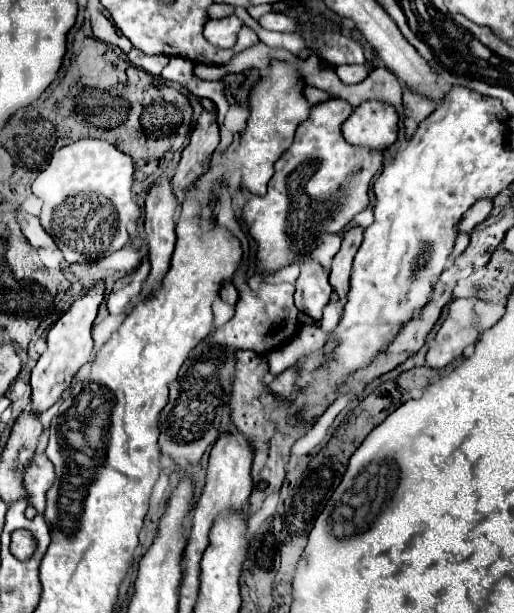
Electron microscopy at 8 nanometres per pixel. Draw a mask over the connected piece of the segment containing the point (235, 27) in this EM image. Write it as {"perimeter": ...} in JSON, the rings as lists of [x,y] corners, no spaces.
{"perimeter":[[[228,16],[222,20],[208,20],[204,26],[204,38],[214,48],[232,48],[236,44],[236,34],[242,28],[242,20]]]}

